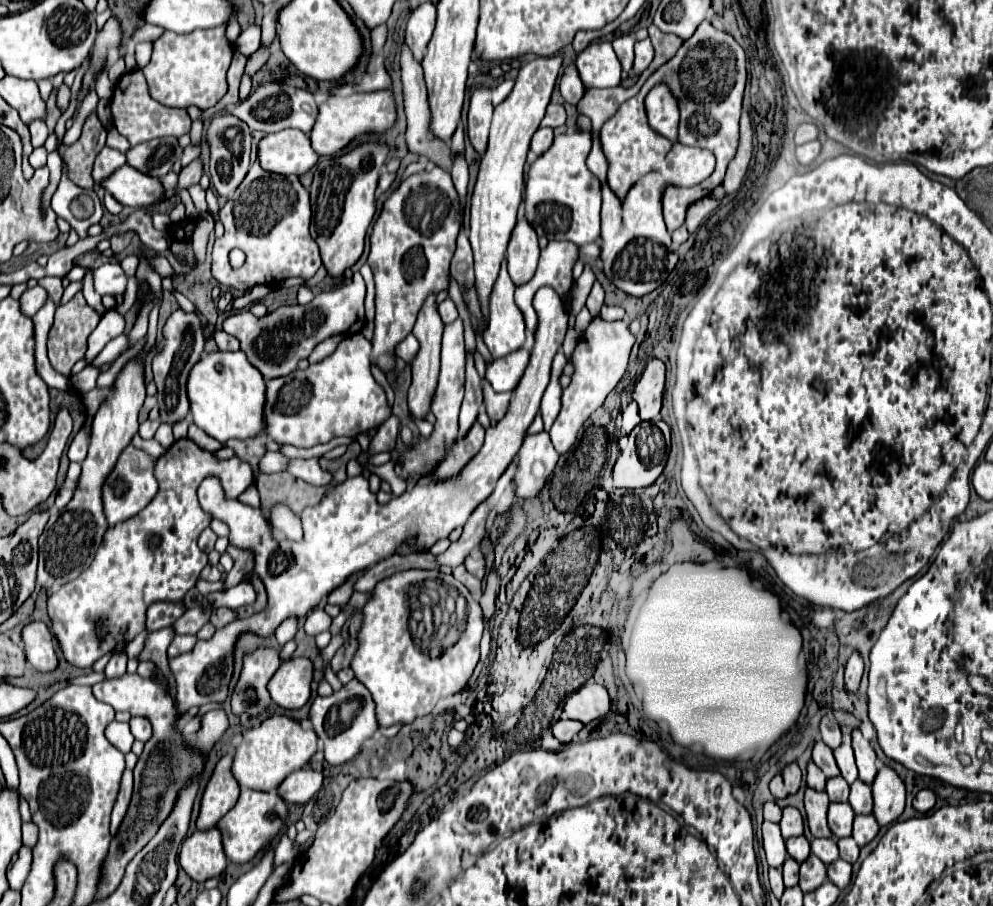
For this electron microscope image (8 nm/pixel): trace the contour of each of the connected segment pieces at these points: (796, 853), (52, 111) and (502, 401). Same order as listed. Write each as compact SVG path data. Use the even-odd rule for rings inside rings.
M791 837L787 839L787 853L797 861L797 863L803 863L807 861L807 857L811 855L811 845L807 841L807 837Z
M53 89L49 99L47 100L47 119L46 124L48 126L49 133L54 133L55 125L61 116L61 111L56 105L56 96L57 96L57 89Z
M483 379L483 395L485 395L489 419L493 419L493 421L503 419L503 415L507 413L507 403L511 401L511 393L497 393L497 391L493 391L491 383L487 383L487 379Z

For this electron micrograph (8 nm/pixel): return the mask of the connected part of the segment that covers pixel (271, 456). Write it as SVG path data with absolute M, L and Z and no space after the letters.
M275 451L275 453L267 453L263 457L263 461L259 463L259 469L263 473L277 473L277 471L285 471L287 463L289 463L289 459L281 451Z

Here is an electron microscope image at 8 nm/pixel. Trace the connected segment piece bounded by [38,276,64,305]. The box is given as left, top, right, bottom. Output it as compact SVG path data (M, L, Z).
M47 276L38 280L38 284L47 291L49 297L56 305L60 303L64 291L62 278Z

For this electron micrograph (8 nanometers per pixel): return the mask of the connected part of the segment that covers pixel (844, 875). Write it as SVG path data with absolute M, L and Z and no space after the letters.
M843 859L835 861L835 865L829 865L827 867L827 877L829 881L833 881L839 889L847 889L849 883L851 883L851 865L845 863Z

